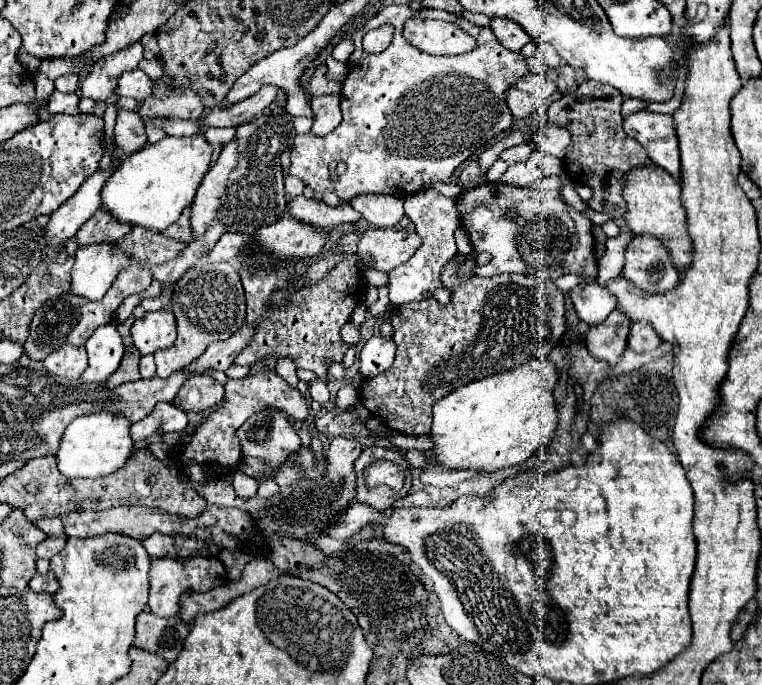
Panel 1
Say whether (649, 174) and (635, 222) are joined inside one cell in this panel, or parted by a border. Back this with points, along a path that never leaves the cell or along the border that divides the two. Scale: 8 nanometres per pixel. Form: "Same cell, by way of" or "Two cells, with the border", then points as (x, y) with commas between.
Same cell, by way of (651, 199)

